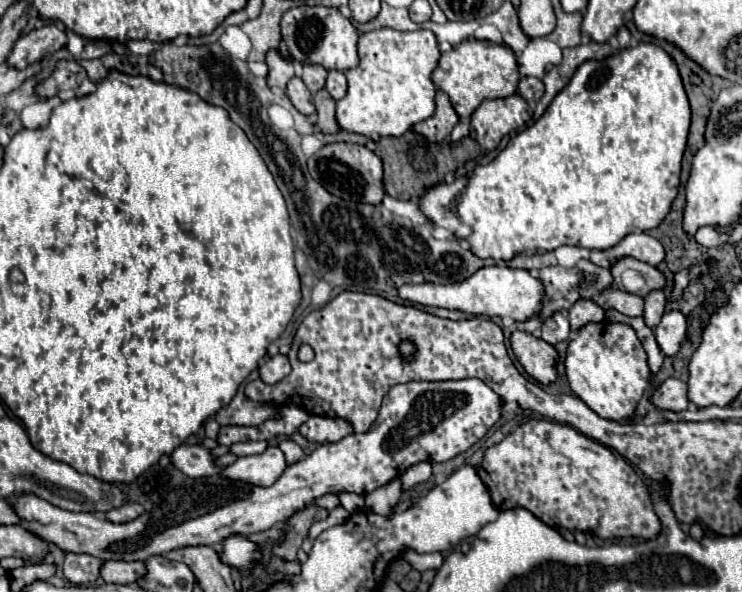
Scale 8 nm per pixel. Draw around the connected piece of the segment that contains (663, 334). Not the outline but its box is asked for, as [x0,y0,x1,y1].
[655,310,685,356]

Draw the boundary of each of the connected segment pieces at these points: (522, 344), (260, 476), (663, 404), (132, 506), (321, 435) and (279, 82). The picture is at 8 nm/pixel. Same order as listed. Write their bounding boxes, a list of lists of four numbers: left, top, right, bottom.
[[511,332,559,386],[223,446,287,486],[651,378,689,412],[105,502,143,522],[299,416,353,444],[267,50,295,90]]

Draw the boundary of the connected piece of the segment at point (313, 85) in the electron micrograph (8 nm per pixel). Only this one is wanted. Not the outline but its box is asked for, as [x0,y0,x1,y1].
[301,64,327,94]

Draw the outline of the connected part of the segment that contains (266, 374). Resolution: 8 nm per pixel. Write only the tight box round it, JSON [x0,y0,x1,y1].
[259,354,291,384]

